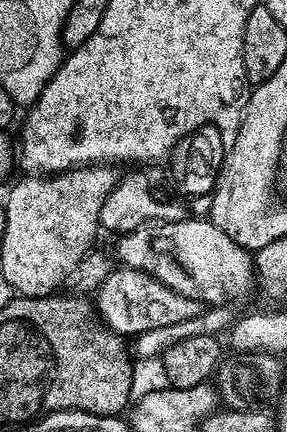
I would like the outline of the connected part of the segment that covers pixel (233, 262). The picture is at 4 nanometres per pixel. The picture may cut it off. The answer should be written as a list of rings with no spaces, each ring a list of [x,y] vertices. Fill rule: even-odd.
[[[209,219],[144,225],[123,234],[116,245],[116,257],[126,269],[149,273],[155,281],[208,307],[232,303],[254,285],[254,257],[234,243]]]

